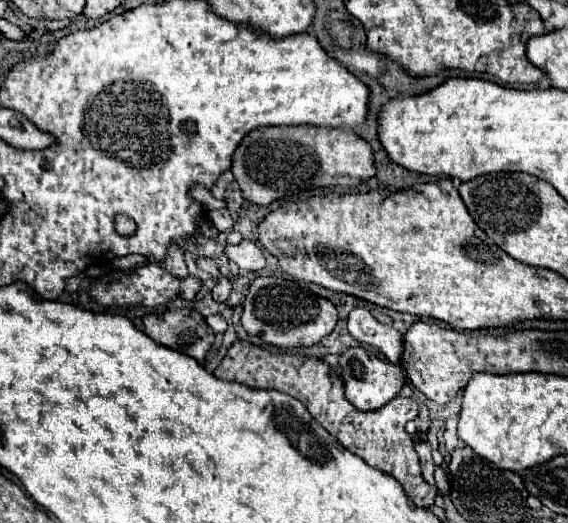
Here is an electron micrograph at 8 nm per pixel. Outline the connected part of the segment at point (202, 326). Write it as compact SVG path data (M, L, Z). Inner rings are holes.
M164 311L162 315L150 313L142 317L144 331L156 343L204 361L208 349L214 343L214 331L198 311Z

